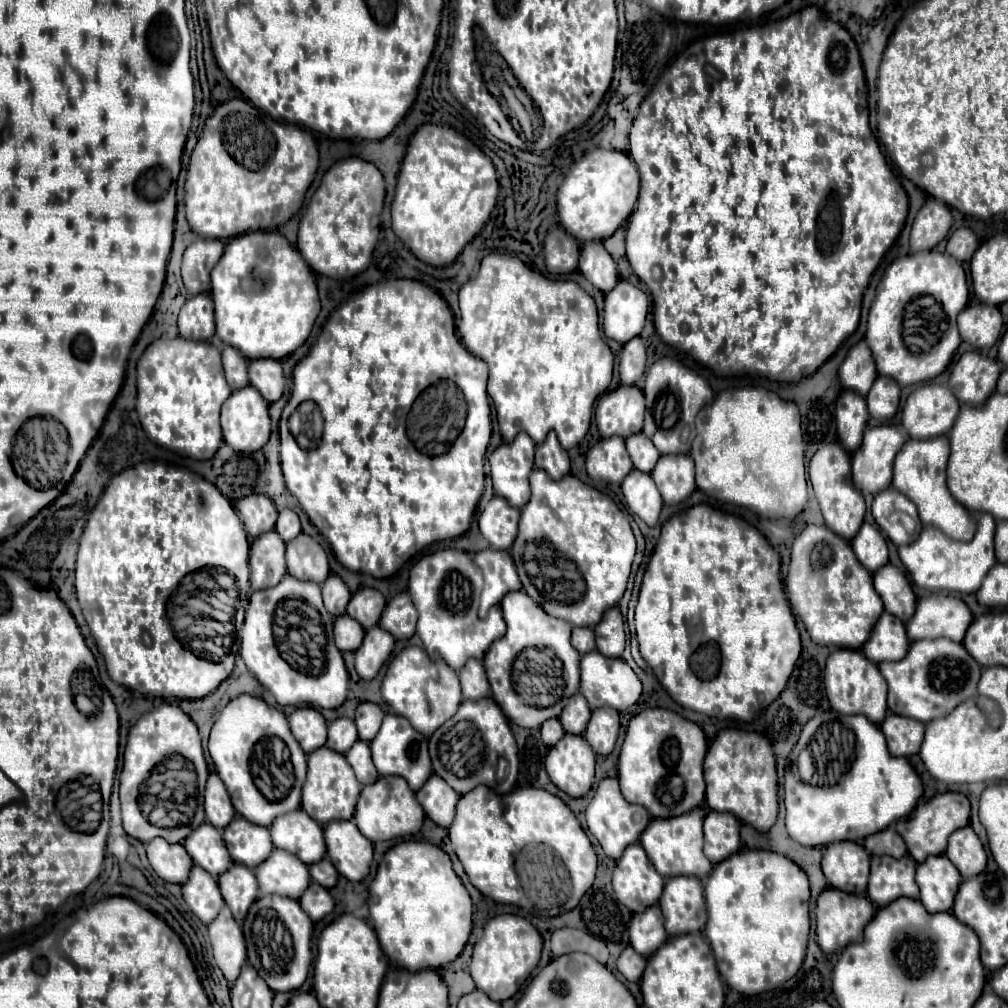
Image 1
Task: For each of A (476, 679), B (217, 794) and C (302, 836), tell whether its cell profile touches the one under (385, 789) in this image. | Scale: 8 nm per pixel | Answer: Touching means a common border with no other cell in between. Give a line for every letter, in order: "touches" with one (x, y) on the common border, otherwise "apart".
A: apart
B: apart
C: apart

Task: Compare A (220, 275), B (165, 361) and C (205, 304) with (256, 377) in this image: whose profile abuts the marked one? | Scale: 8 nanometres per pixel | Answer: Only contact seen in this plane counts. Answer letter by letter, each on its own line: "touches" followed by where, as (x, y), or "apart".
A: touches (266, 358)
B: apart
C: apart

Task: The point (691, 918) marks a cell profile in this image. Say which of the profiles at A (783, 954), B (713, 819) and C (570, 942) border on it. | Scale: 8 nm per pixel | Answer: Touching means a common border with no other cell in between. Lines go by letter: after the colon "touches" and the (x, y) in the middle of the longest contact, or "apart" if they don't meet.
A: touches (706, 906)
B: apart
C: apart

